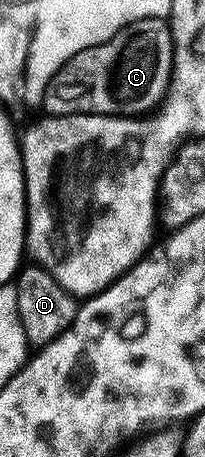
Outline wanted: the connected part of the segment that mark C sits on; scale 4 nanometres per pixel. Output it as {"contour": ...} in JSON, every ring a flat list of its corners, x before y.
{"contour":[[164,19,131,22,110,40,75,54,51,78,40,107,50,116,70,116,93,112,97,116,145,114,160,105,173,75,173,42,170,25]]}

